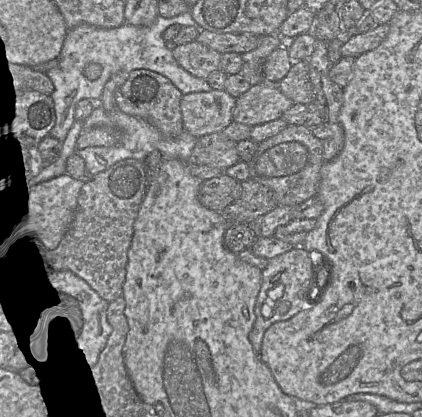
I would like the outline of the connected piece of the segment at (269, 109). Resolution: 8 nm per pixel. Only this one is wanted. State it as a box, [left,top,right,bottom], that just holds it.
[232,80,293,127]

